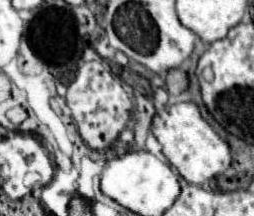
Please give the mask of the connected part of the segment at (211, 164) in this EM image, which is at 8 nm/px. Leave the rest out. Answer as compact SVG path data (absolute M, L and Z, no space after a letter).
M180 102L160 110L152 120L152 132L162 144L168 162L180 172L186 182L202 184L204 180L224 174L232 164L230 144L218 132L214 132L214 128L202 118L200 108L194 102Z

